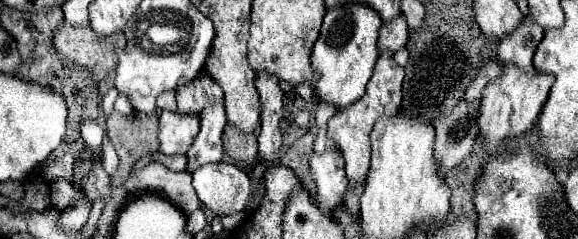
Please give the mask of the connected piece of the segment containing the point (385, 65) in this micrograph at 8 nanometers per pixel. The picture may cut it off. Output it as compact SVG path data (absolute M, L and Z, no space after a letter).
M382 53L378 57L378 65L374 67L374 73L366 85L366 95L356 101L354 105L346 109L338 109L332 119L328 121L328 137L332 143L342 151L346 161L346 175L352 183L364 181L370 169L370 131L376 119L382 115L392 115L398 111L402 103L402 79L404 79L404 67L400 67L394 61L394 53Z

